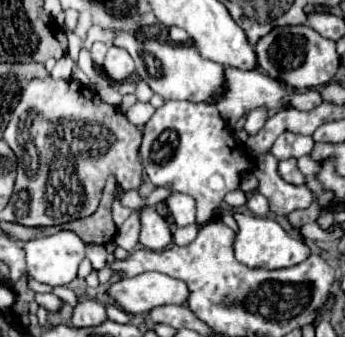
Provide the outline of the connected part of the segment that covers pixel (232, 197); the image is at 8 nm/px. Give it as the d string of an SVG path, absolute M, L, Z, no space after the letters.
M239 188L227 193L224 202L232 208L239 208L247 201L245 193Z

